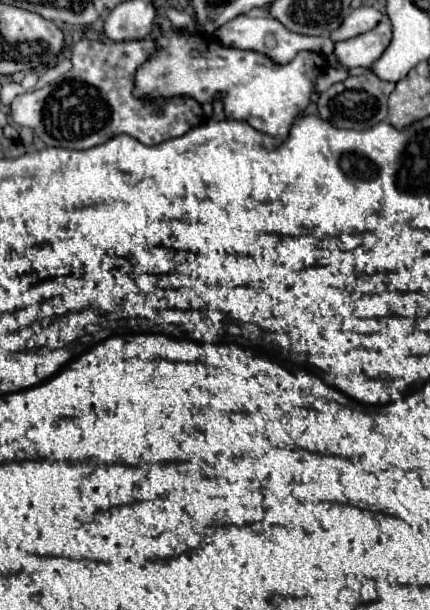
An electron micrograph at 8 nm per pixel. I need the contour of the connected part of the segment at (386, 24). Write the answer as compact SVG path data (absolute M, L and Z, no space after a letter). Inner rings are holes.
M384 16L376 24L376 28L360 34L360 36L336 42L334 54L346 68L372 66L382 56L382 52L388 48L390 40L392 40L392 24Z

